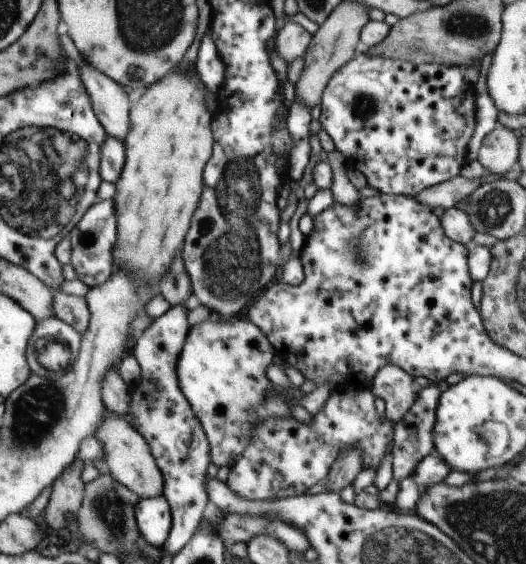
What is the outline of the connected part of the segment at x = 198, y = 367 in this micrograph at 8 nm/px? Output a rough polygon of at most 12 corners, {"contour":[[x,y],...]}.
{"contour":[[248,319],[190,328],[179,385],[212,463],[232,469],[268,417],[292,417]]}

